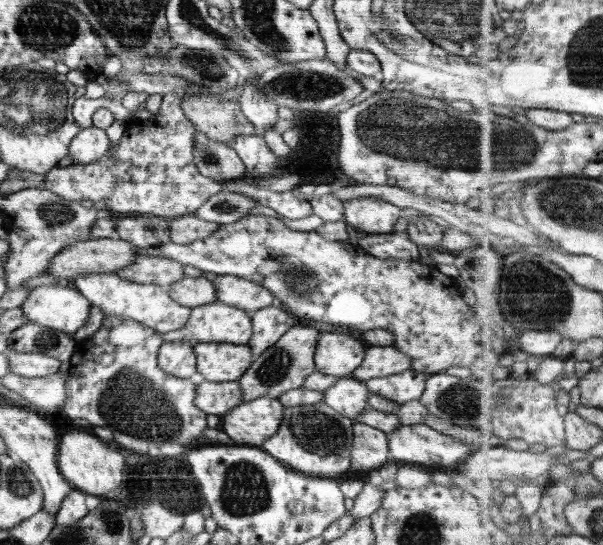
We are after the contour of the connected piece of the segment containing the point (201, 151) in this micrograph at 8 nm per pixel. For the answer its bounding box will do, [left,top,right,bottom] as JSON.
[193,129,246,181]

